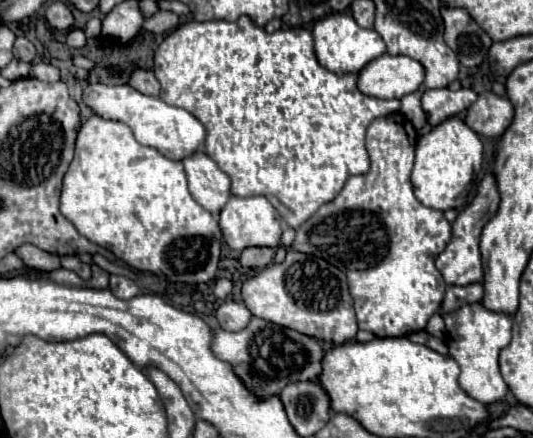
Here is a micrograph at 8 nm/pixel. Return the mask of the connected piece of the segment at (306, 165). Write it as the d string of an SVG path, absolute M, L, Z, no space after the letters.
M248 16L236 22L190 20L178 26L154 54L154 74L162 86L160 98L188 110L206 128L204 150L232 180L234 196L264 196L278 210L288 228L304 224L322 204L332 202L350 176L370 170L364 146L366 128L374 118L398 110L400 100L380 100L356 88L354 74L338 76L322 68L314 56L312 34L306 28L276 30L266 34Z

